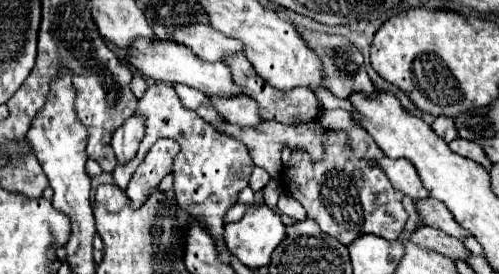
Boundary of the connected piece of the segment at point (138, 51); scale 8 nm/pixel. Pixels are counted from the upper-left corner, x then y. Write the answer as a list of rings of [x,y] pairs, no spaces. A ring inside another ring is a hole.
[[[137,39],[137,43],[133,43],[133,51],[127,51],[125,61],[145,77],[151,77],[161,83],[183,83],[187,87],[203,91],[205,95],[229,97],[229,95],[243,93],[243,89],[231,81],[231,75],[229,75],[231,71],[225,63],[203,61],[197,55],[193,55],[193,51],[189,51],[189,47],[185,47],[181,43],[161,41],[161,39]]]

